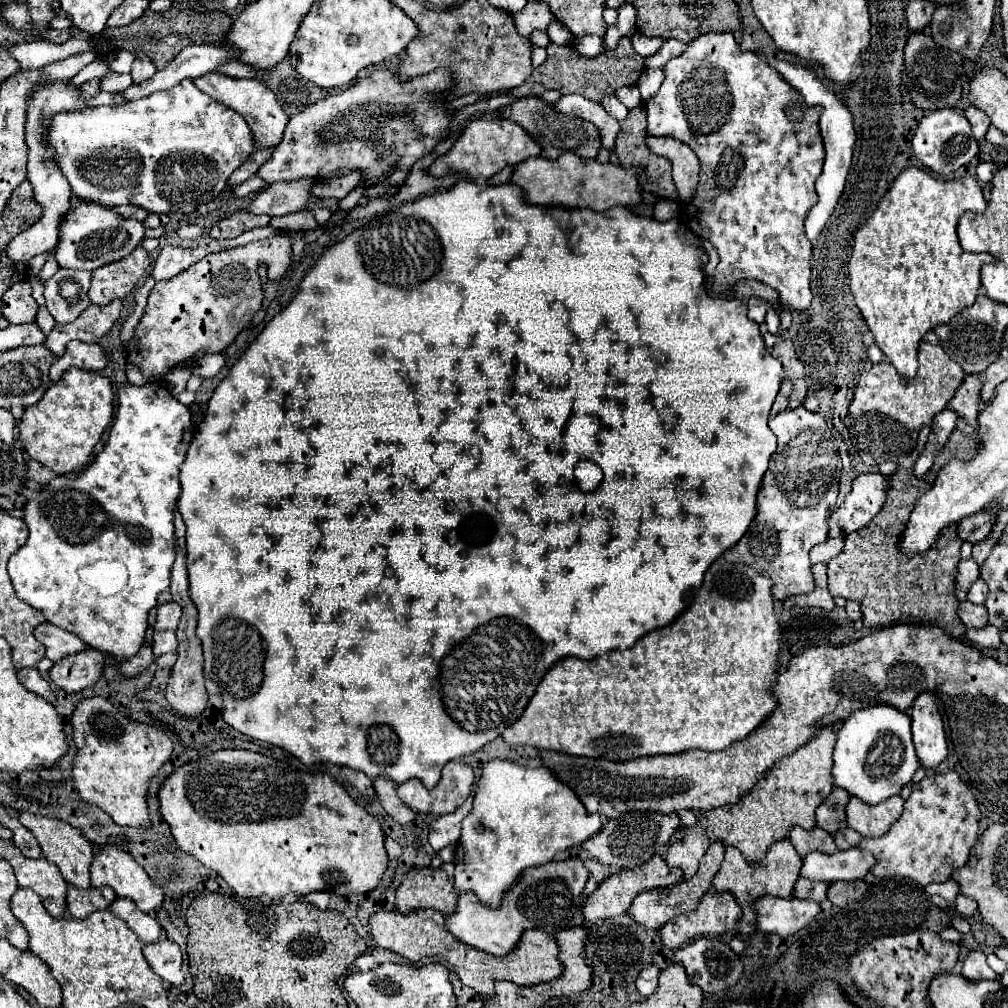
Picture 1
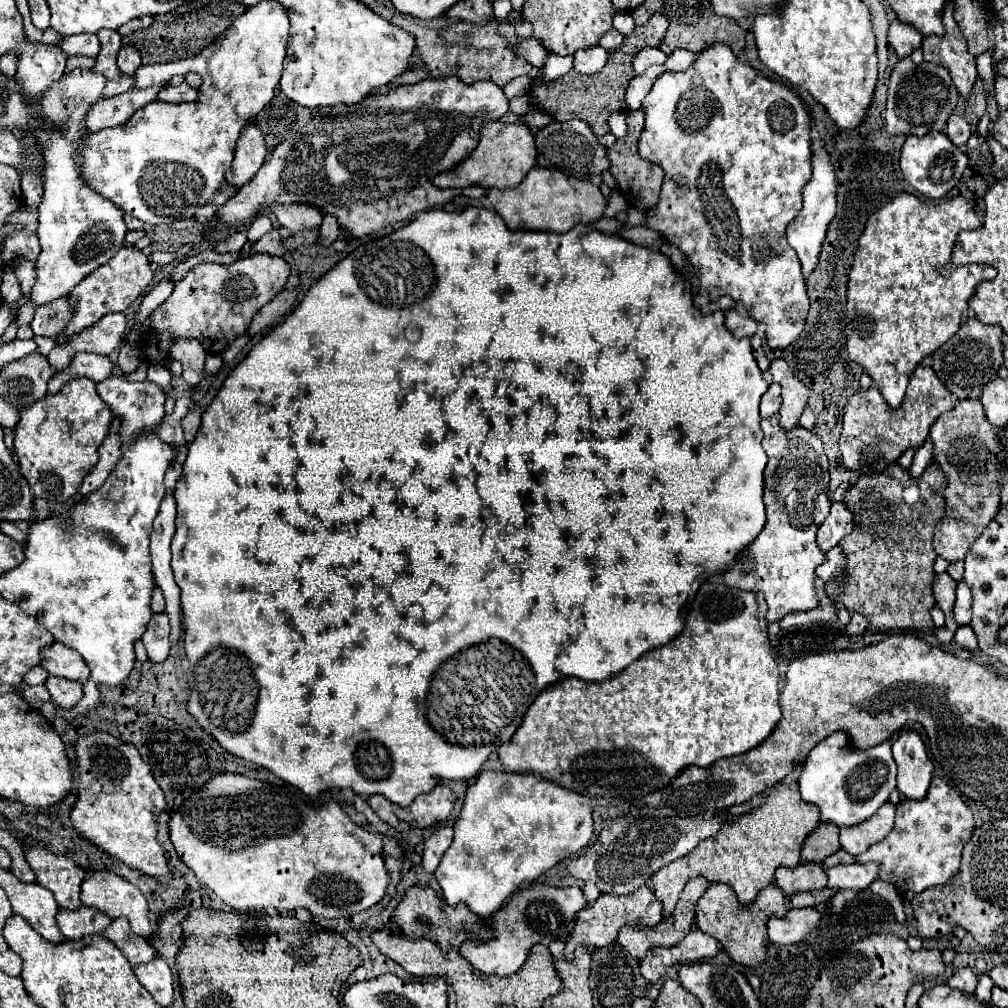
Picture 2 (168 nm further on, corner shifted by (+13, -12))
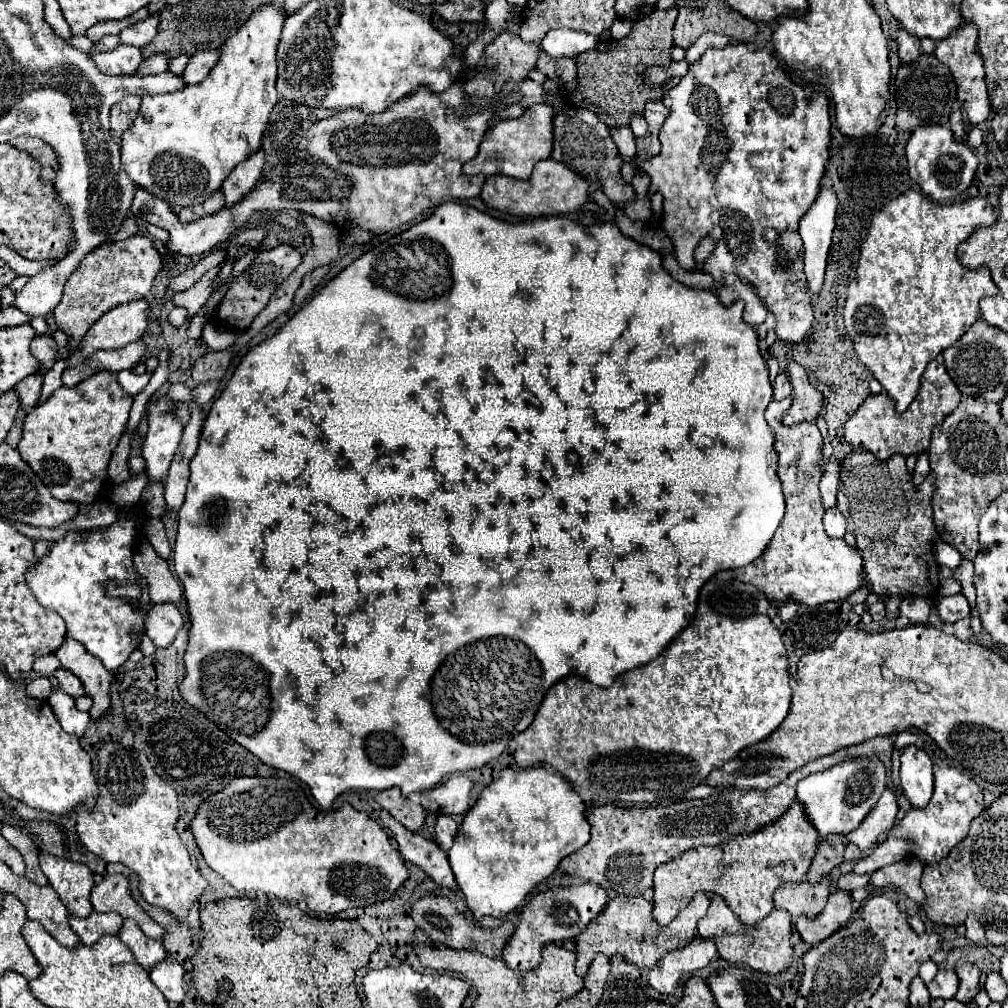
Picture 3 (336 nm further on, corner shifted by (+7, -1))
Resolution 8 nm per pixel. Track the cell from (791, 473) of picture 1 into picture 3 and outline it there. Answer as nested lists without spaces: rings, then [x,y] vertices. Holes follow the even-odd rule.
[[[791,396],[782,402],[770,402],[766,410],[766,420],[774,430],[778,478],[786,496],[784,520],[780,522],[764,554],[746,568],[732,570],[730,576],[734,580],[758,586],[772,602],[778,602],[778,606],[782,606],[786,598],[794,598],[806,606],[818,606],[824,602],[846,600],[852,592],[856,592],[862,586],[864,566],[860,550],[848,546],[844,540],[828,538],[822,522],[818,520],[818,514],[824,514],[818,490],[822,478],[822,472],[818,470],[818,462],[822,458],[822,436],[820,430],[808,422],[798,426],[784,426],[782,414],[790,408],[790,404]]]

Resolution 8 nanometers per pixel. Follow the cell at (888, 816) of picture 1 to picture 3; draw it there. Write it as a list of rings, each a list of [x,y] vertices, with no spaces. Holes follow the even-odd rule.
[[[886,788],[884,794],[880,796],[880,800],[876,802],[874,810],[870,810],[870,814],[866,814],[866,818],[862,820],[862,824],[850,832],[846,838],[848,842],[854,842],[862,852],[868,852],[874,848],[878,836],[886,830],[892,828],[894,818],[896,818],[898,806],[896,806],[896,798],[894,794]]]

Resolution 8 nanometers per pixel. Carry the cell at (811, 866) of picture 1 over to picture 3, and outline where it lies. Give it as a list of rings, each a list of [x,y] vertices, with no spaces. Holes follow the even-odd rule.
[[[890,836],[886,842],[878,844],[868,856],[860,858],[856,862],[854,872],[856,874],[872,874],[872,872],[880,870],[882,866],[900,862],[900,860],[904,860],[908,856],[908,848],[910,848],[910,842],[908,840]]]

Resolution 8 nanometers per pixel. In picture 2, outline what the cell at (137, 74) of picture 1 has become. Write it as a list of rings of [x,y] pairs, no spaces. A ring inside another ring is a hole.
[[[122,47],[118,53],[118,69],[122,69],[122,73],[126,75],[134,75],[136,69],[142,65],[140,61],[140,53],[132,47]]]

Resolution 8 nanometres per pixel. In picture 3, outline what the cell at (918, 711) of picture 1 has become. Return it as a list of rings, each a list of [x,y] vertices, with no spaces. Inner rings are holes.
[[[908,746],[902,750],[902,766],[900,766],[900,786],[904,796],[908,798],[912,808],[924,808],[932,798],[934,776],[932,776],[932,760],[930,756],[916,748]]]

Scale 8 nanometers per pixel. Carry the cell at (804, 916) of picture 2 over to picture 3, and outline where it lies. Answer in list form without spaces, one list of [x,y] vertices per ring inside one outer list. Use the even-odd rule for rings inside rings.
[[[838,890],[838,892],[830,894],[828,904],[826,904],[826,908],[820,916],[816,916],[814,920],[808,920],[806,916],[800,916],[794,924],[794,928],[798,930],[798,934],[802,936],[802,940],[806,944],[818,946],[822,940],[826,940],[828,936],[838,932],[840,926],[848,924],[852,914],[854,914],[852,896],[848,892]]]

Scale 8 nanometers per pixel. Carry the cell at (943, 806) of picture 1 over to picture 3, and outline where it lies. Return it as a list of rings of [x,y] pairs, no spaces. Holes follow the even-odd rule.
[[[938,766],[938,770],[934,772],[934,778],[936,778],[936,788],[934,788],[934,796],[930,804],[922,810],[910,810],[898,822],[898,826],[894,826],[888,832],[890,836],[908,838],[912,842],[910,856],[922,860],[928,866],[946,858],[948,852],[966,838],[970,822],[986,808],[982,788],[966,774],[958,772],[956,768]]]

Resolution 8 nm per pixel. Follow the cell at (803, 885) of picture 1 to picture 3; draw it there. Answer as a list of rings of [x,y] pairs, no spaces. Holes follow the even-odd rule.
[[[850,872],[850,874],[840,876],[840,880],[838,880],[838,888],[840,888],[840,890],[846,890],[846,892],[852,892],[852,890],[856,890],[856,888],[864,888],[868,882],[870,882],[870,874],[860,876],[860,874]]]

